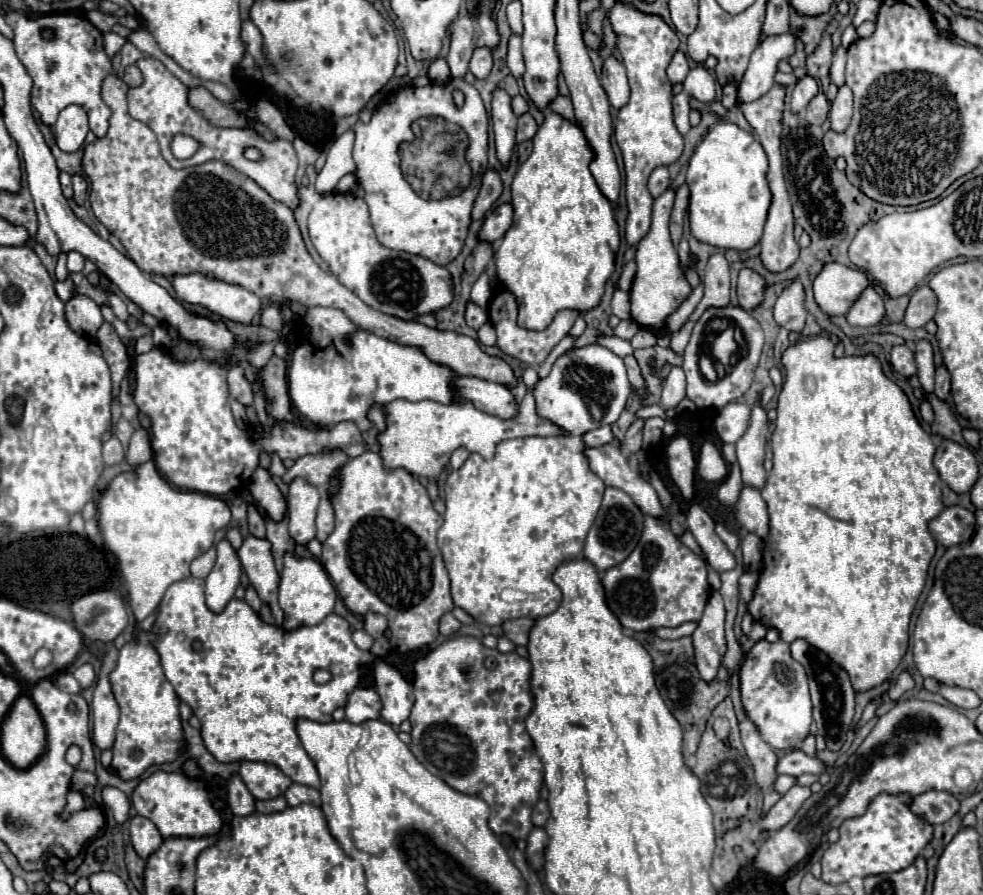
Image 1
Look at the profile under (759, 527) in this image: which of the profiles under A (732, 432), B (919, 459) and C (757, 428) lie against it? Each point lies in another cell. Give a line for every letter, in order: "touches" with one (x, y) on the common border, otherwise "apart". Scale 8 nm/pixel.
A: apart
B: touches (767, 512)
C: touches (752, 486)

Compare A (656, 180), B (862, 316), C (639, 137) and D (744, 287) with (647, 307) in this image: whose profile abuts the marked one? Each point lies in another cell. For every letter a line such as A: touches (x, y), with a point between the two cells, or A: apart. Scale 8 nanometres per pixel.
A: touches (662, 192)
B: apart
C: touches (650, 222)
D: apart

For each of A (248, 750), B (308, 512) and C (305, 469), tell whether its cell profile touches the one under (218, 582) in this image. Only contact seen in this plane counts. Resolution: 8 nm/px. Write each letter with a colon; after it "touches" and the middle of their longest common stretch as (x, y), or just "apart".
A: touches (208, 606)
B: apart
C: apart

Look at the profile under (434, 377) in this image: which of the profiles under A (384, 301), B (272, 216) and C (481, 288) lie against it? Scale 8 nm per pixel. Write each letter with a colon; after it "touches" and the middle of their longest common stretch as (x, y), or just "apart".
A: apart
B: touches (409, 345)
C: apart

